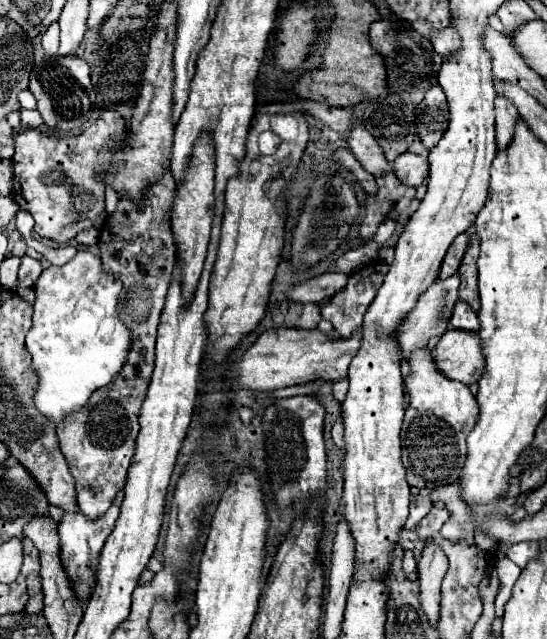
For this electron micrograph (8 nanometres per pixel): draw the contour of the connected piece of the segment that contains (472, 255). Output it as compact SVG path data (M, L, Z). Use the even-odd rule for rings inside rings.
M470 232L470 244L466 248L466 254L462 258L462 264L458 268L458 276L460 276L460 298L464 302L468 302L474 312L478 312L478 270L476 270L476 260L478 260L478 234Z

